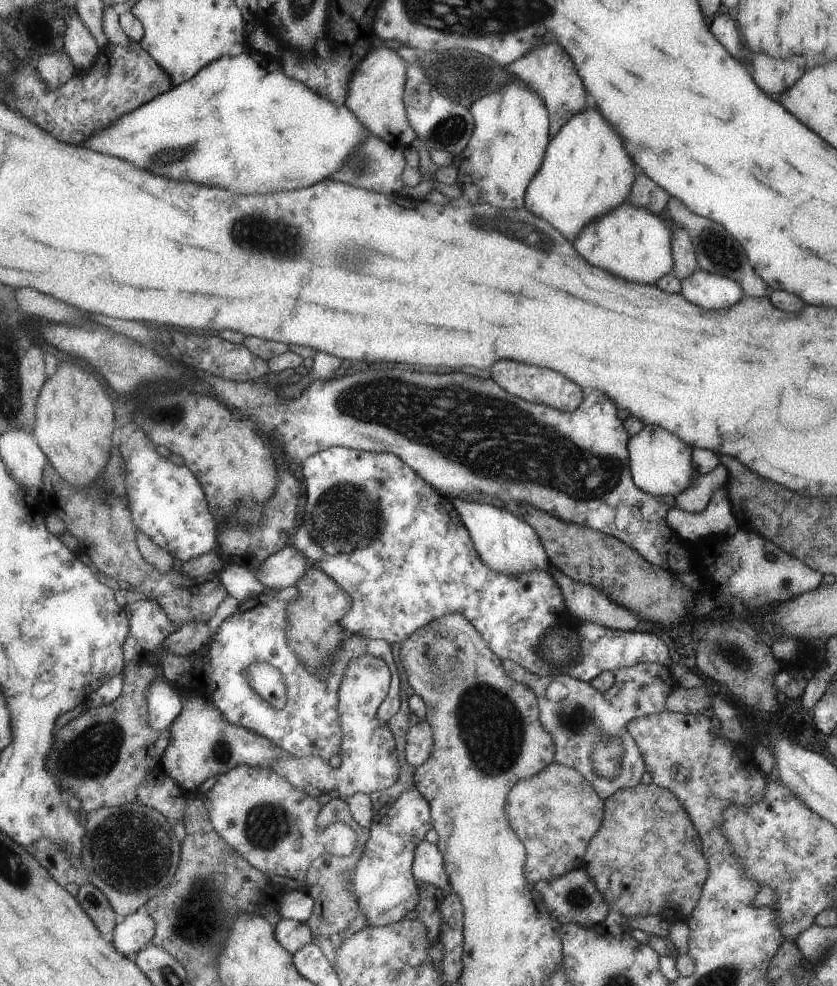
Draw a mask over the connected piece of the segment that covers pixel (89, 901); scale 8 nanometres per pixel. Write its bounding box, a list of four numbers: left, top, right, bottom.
[76,883,117,937]

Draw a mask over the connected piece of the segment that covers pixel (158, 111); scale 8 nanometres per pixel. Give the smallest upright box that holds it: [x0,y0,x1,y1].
[87,49,370,194]

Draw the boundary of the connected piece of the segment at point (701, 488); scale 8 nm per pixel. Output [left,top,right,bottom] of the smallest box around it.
[675,463,726,512]

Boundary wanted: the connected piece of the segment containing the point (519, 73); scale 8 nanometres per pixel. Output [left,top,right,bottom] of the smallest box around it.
[504,42,585,138]

